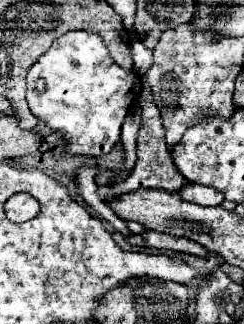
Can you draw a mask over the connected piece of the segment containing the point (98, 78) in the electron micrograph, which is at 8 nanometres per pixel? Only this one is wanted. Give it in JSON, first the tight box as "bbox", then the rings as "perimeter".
{"bbox":[26,31,142,157],"perimeter":[[[68,31],[66,35],[56,39],[56,43],[30,67],[26,85],[26,101],[32,115],[44,121],[46,127],[50,127],[54,133],[62,135],[64,153],[84,157],[102,157],[114,149],[116,141],[120,139],[124,117],[130,111],[138,89],[142,89],[140,77],[134,71],[118,67],[110,59],[102,39],[88,31]]]}

